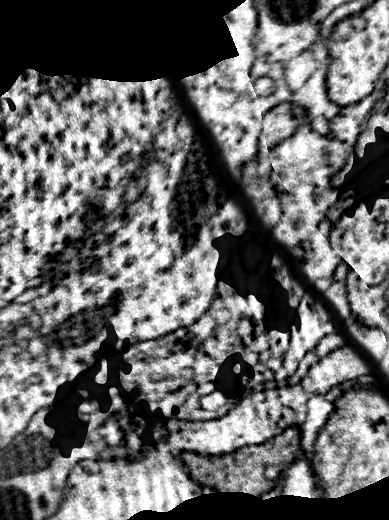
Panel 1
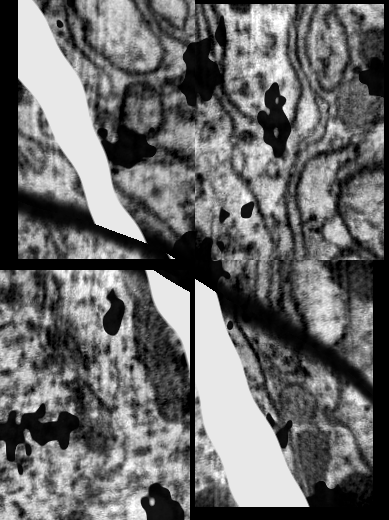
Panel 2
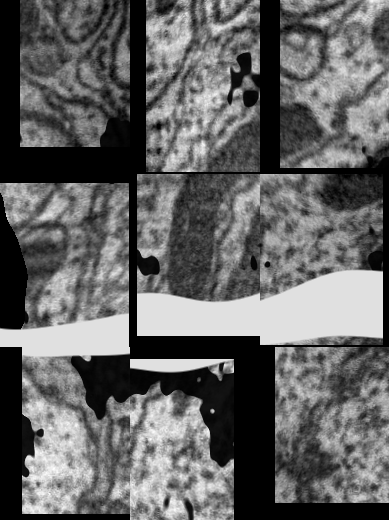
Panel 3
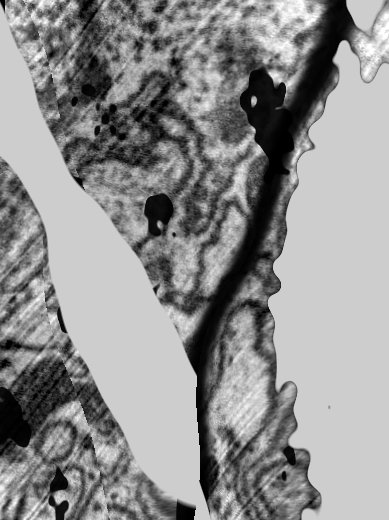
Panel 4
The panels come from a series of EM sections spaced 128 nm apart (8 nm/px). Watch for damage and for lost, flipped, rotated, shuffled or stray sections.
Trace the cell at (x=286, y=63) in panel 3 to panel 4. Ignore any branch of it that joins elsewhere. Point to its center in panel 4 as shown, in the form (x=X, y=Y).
(x=59, y=440)

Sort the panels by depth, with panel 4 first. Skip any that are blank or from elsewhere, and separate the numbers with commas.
4, 3, 2, 1

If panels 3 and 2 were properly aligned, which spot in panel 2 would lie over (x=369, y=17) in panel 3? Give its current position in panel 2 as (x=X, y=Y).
(x=73, y=55)

